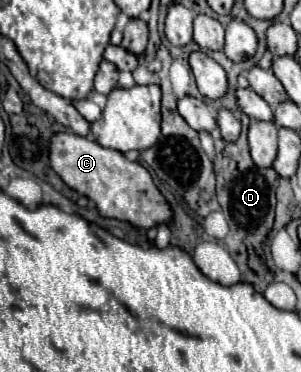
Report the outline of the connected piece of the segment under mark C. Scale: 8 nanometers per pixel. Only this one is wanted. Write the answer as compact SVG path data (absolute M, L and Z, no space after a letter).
M58 133L52 137L50 167L62 177L62 181L92 199L102 217L126 221L138 229L150 229L160 223L172 223L174 213L168 201L154 185L150 173L134 161L128 161L120 151L106 149L88 137L76 133Z

